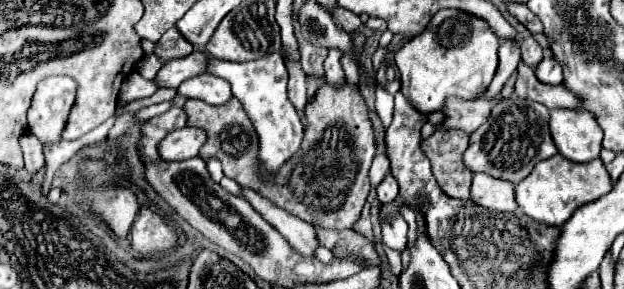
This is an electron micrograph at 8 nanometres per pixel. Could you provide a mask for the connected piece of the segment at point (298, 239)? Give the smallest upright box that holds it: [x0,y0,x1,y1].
[243,188,319,256]

